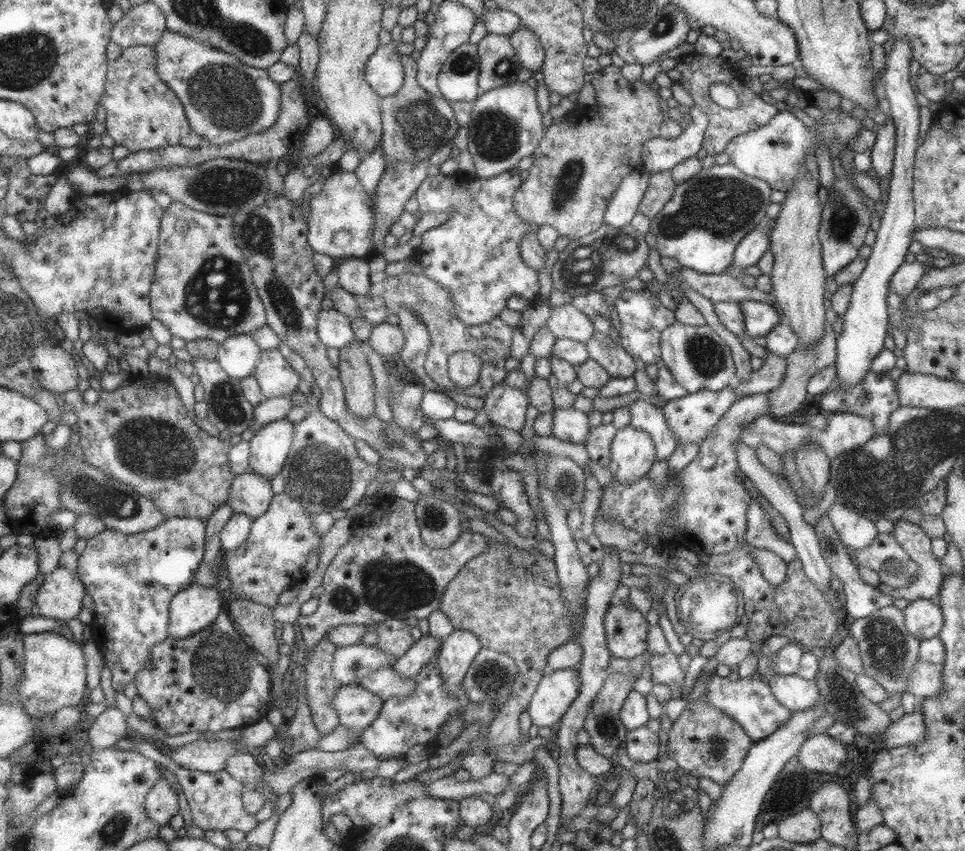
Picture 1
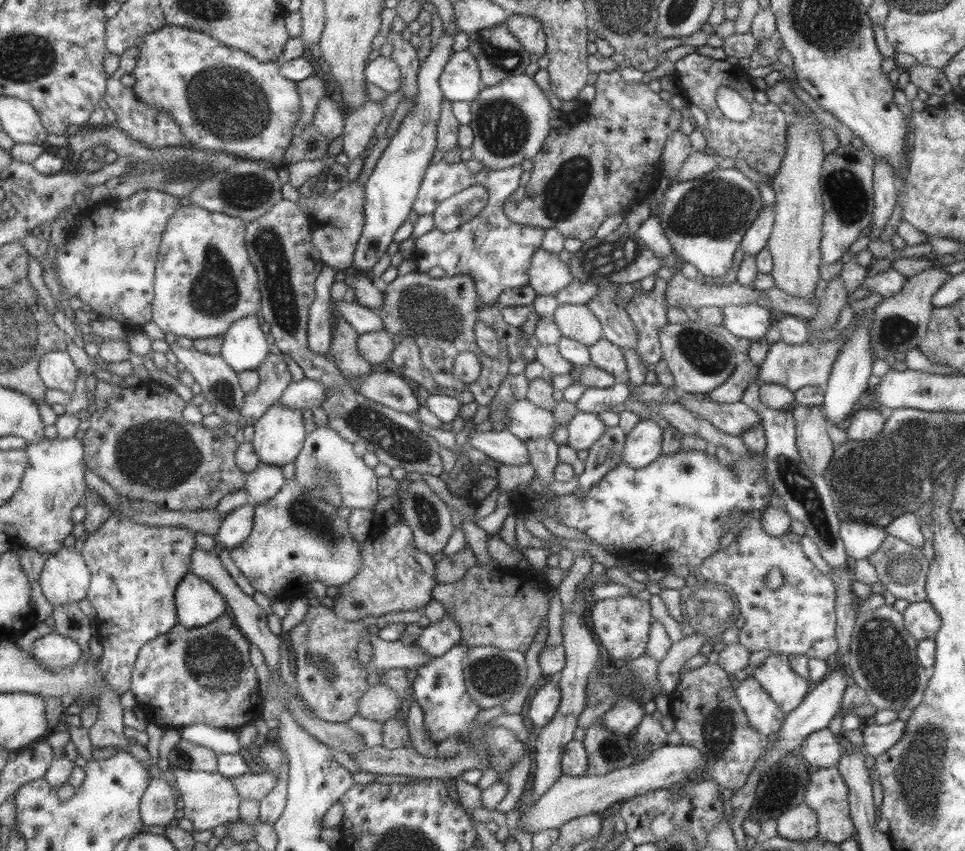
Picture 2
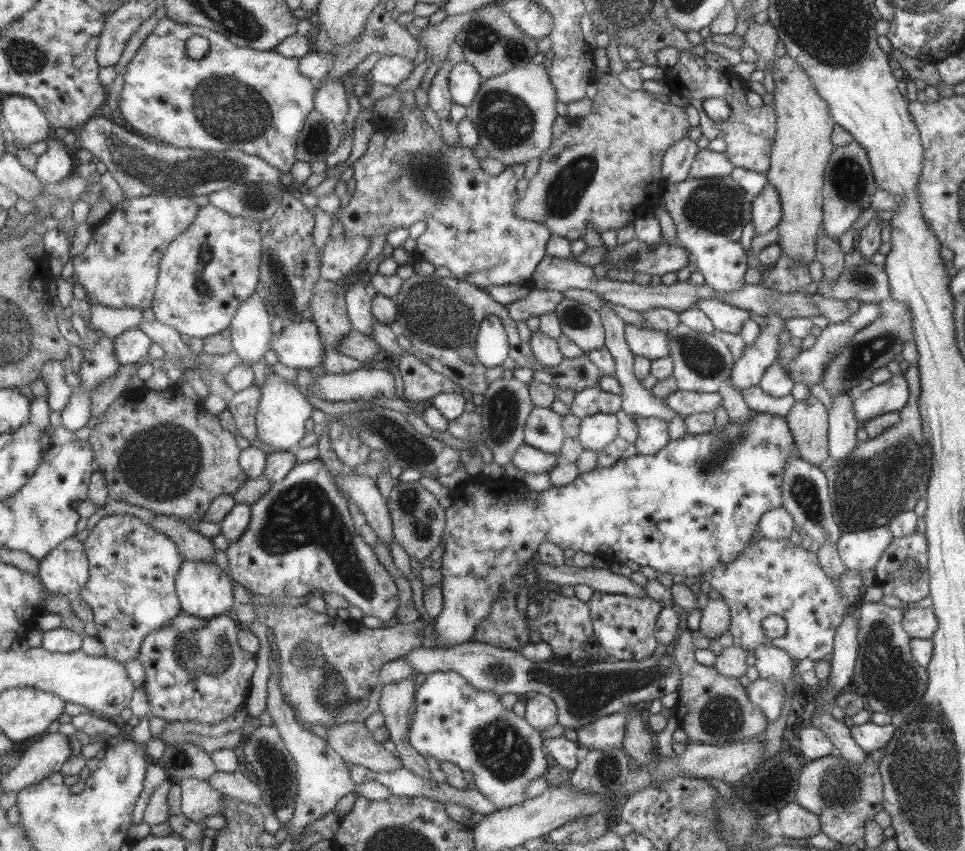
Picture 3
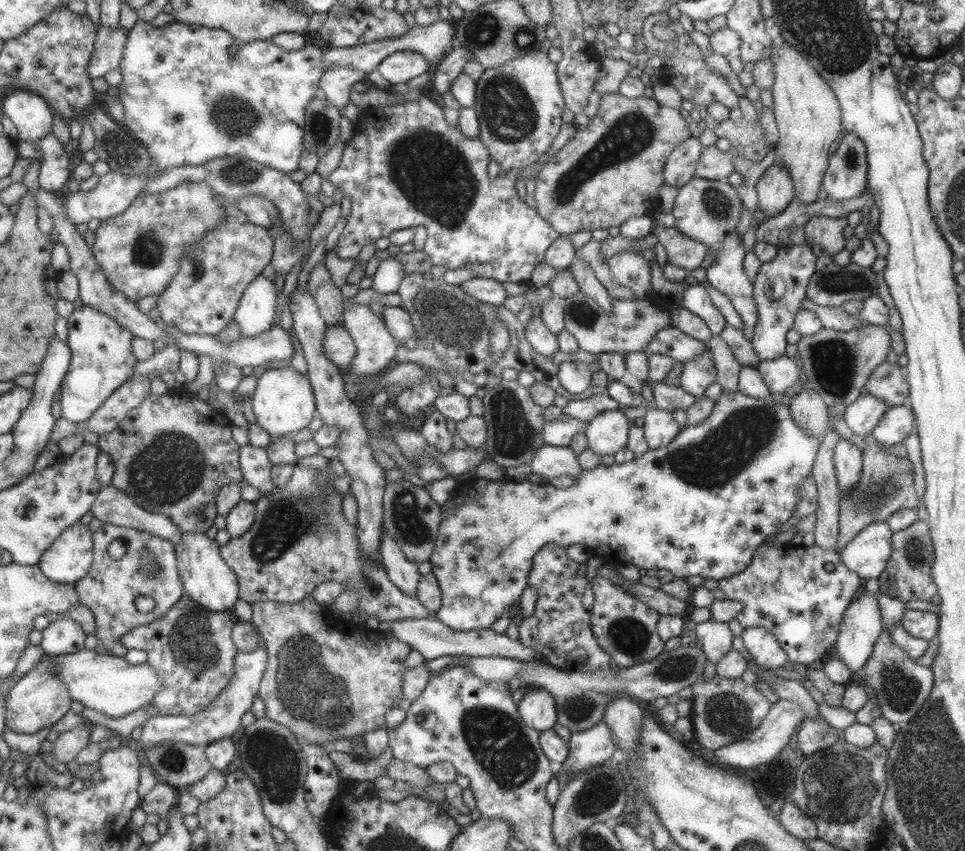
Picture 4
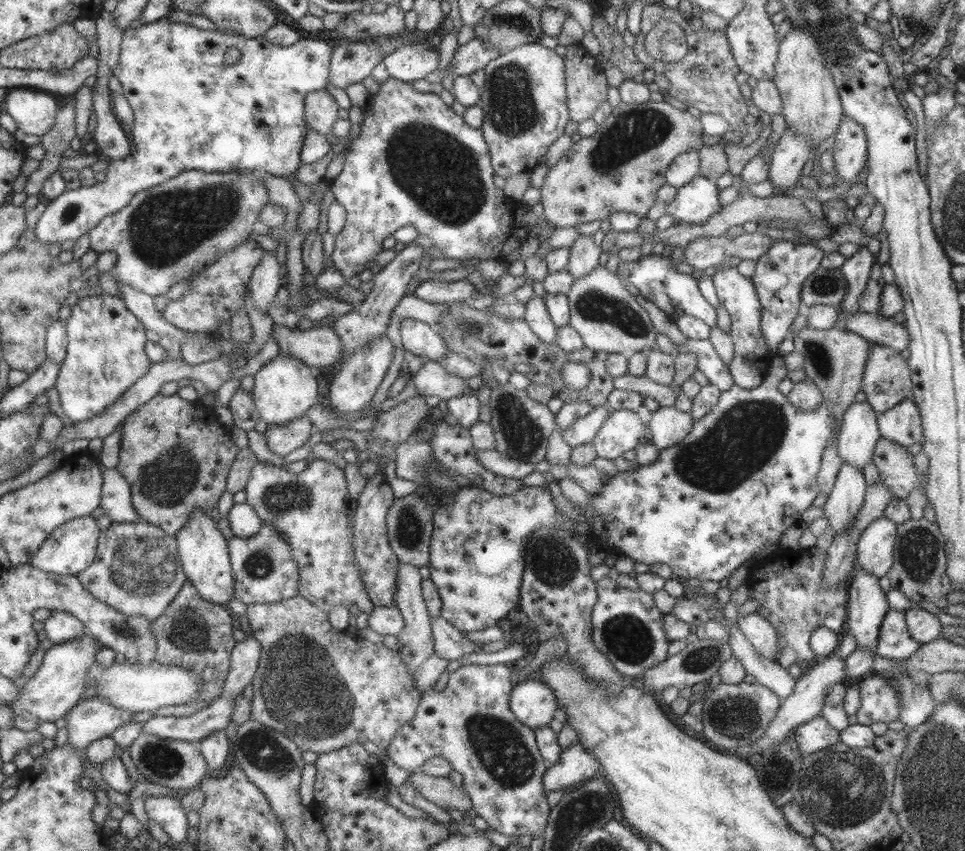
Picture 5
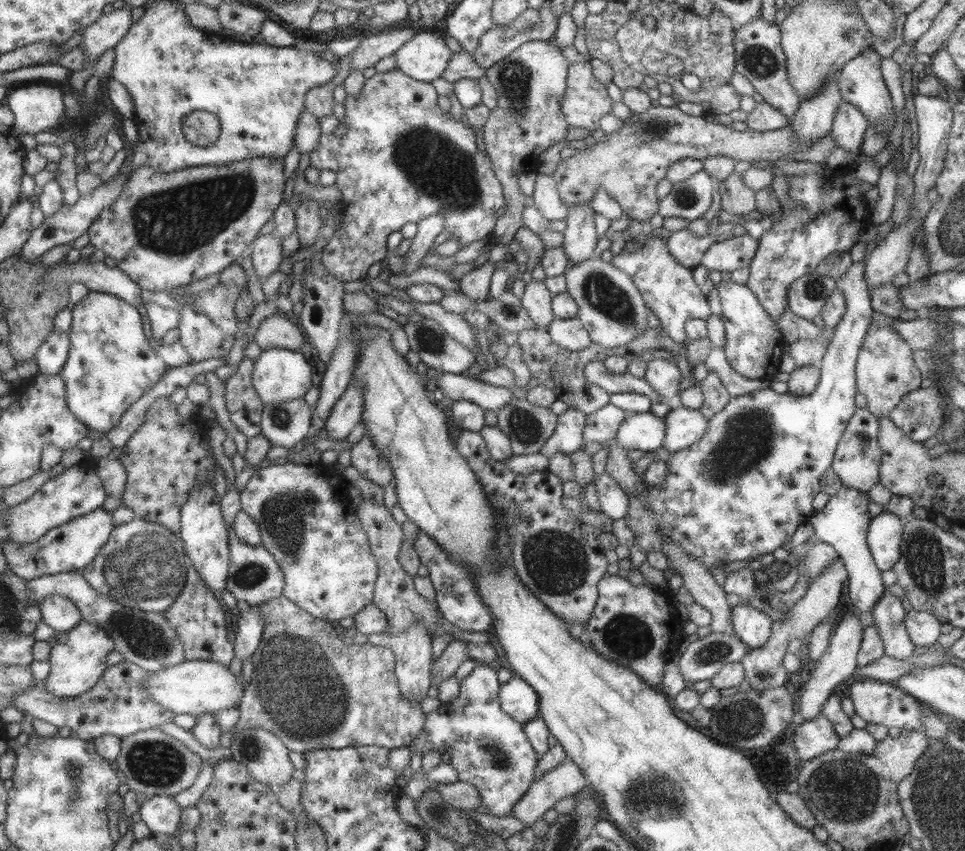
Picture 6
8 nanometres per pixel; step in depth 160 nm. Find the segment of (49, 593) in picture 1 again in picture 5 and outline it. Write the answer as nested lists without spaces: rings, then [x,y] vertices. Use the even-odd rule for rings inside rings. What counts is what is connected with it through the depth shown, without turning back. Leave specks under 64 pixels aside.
[[[91,515],[66,520],[47,535],[39,548],[32,553],[28,563],[43,572],[56,575],[76,575],[85,570],[96,555],[100,530],[95,520]]]

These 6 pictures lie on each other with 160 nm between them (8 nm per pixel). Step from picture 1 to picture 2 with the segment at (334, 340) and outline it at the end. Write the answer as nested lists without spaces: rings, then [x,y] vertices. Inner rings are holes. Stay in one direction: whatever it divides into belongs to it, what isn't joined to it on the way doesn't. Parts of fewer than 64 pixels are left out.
[[[321,266],[319,275],[314,278],[315,301],[308,310],[306,324],[306,346],[311,353],[326,355],[329,353],[332,335],[332,314],[329,306],[332,300],[329,292],[335,282],[336,271],[331,267]]]

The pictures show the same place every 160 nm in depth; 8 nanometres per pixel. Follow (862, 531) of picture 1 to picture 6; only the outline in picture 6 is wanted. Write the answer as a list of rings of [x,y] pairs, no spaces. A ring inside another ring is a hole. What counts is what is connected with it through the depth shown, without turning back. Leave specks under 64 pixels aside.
[[[881,511],[869,521],[866,543],[881,572],[891,570],[899,558],[902,528],[900,518],[887,511]]]

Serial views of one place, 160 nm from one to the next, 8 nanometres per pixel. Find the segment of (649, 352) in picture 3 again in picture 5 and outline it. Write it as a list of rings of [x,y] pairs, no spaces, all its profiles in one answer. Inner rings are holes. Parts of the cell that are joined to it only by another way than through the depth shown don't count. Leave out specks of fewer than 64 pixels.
[[[687,338],[685,344],[676,345],[678,352],[693,354],[697,360],[697,369],[716,386],[720,392],[725,392],[734,385],[734,380],[728,372],[728,366],[723,364],[713,349],[711,341],[707,339]]]

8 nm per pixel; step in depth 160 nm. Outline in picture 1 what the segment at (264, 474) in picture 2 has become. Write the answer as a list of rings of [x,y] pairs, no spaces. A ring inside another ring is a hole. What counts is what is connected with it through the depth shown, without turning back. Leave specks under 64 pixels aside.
[[[251,470],[234,475],[226,505],[235,513],[256,519],[267,510],[274,496],[269,481],[267,477]]]

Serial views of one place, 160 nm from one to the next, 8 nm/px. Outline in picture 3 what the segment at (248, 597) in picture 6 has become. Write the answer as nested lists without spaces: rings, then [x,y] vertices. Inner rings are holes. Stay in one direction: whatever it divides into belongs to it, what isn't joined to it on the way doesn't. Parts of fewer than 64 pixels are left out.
[[[318,457],[295,463],[280,481],[274,482],[250,506],[250,519],[245,532],[224,550],[230,579],[252,594],[267,598],[305,596],[311,589],[336,592],[348,604],[359,608],[364,616],[375,616],[383,621],[395,617],[399,598],[397,587],[373,550],[355,531],[347,511],[347,502],[339,493],[330,473]]]

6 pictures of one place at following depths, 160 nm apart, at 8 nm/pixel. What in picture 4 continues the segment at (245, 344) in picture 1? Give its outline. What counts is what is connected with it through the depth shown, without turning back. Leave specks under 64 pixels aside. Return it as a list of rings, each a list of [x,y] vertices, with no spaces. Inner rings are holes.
[[[268,271],[253,278],[234,312],[241,337],[251,338],[269,330],[274,320],[277,290]]]

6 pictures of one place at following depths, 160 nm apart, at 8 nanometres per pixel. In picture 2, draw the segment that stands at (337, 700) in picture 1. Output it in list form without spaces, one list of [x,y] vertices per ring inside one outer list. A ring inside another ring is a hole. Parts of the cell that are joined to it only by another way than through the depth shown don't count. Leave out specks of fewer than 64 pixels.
[[[376,683],[369,684],[367,691],[357,701],[355,715],[365,720],[383,723],[391,719],[391,716],[399,710],[400,702],[395,692],[391,692],[391,688],[384,684]]]

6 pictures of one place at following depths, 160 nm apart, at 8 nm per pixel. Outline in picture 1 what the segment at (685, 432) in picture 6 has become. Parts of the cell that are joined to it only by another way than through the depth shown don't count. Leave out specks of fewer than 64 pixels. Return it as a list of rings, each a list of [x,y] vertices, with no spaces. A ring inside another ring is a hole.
[[[627,425],[616,429],[610,444],[609,472],[613,480],[621,484],[629,484],[648,474],[649,467],[656,461],[655,443],[651,435],[643,429]]]

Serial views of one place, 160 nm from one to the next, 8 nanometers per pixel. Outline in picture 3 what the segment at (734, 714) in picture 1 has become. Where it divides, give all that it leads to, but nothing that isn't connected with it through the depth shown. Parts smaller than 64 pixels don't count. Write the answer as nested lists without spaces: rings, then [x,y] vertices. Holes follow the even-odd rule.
[[[757,678],[745,687],[749,704],[765,716],[768,723],[773,723],[780,715],[783,707],[782,684],[775,679]]]

